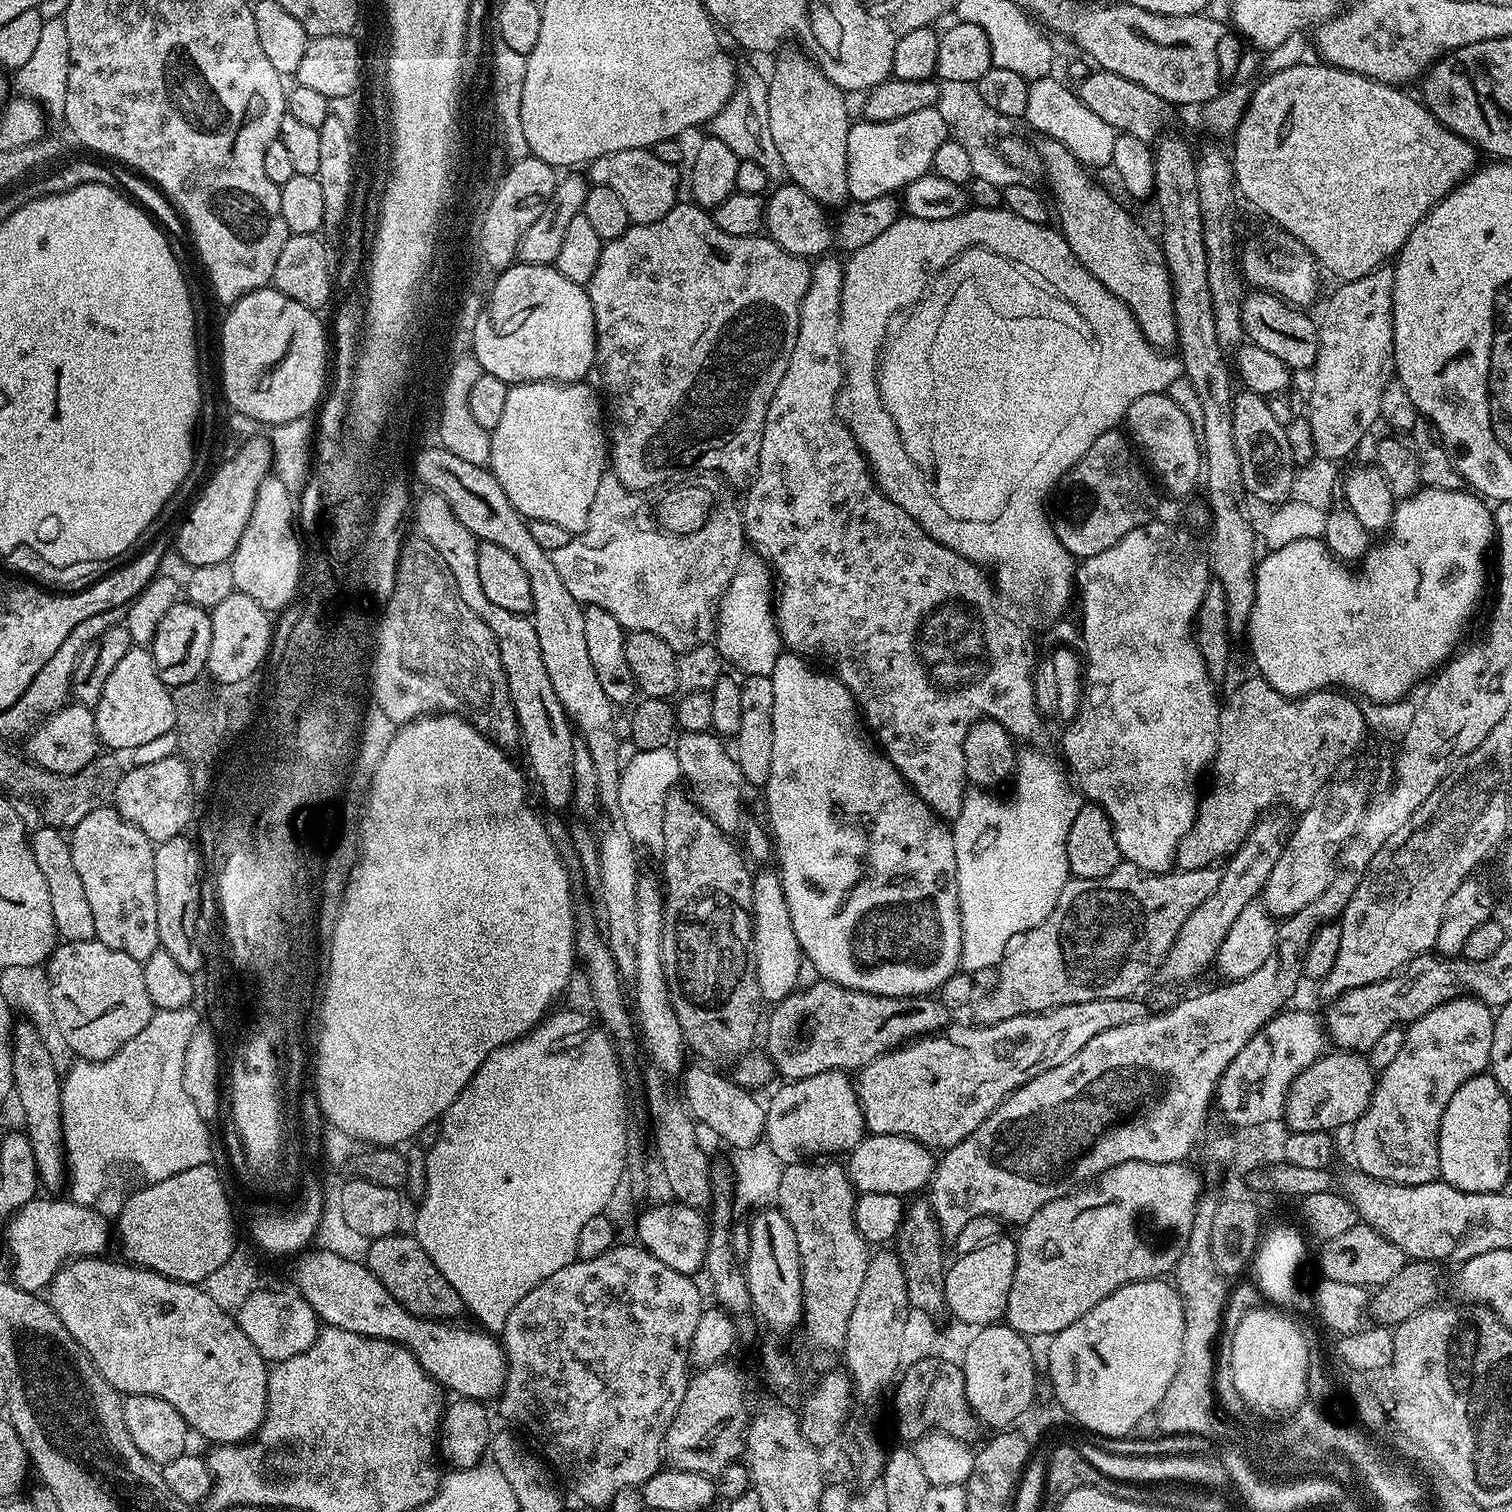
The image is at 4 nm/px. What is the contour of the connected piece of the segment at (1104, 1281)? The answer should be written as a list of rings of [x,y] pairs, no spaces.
[[[1122,1162],[1071,1196],[1046,1202],[1046,1206],[1019,1229],[1018,1263],[1003,1315],[1008,1327],[1025,1338],[1051,1338],[1078,1322],[1082,1314],[1090,1314],[1090,1310],[1094,1310],[1102,1298],[1114,1294],[1114,1290],[1139,1280],[1167,1277],[1186,1246],[1190,1226],[1194,1226],[1196,1206],[1202,1199],[1200,1176],[1190,1165],[1188,1162]]]

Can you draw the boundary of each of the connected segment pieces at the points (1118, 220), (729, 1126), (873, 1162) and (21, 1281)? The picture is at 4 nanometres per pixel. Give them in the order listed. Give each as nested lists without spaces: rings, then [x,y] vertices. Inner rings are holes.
[[[1049,138],[1041,139],[1036,152],[1044,163],[1052,196],[1056,199],[1054,212],[1060,215],[1058,230],[1066,238],[1074,258],[1090,270],[1114,298],[1121,300],[1134,314],[1142,334],[1155,348],[1168,350],[1177,343],[1172,279],[1164,261],[1164,252],[1157,237],[1132,221],[1132,216],[1111,196],[1104,194],[1082,170],[1079,160],[1062,144]]]
[[[685,1067],[682,1073],[684,1107],[692,1119],[717,1132],[733,1149],[750,1147],[761,1143],[764,1133],[765,1105],[755,1100],[749,1089],[737,1084],[735,1079],[719,1076],[719,1071],[704,1068]],[[712,1071],[712,1072],[707,1072]],[[704,1123],[704,1124],[703,1124]]]
[[[865,1135],[851,1152],[847,1153],[846,1171],[857,1193],[894,1194],[901,1198],[911,1197],[919,1188],[927,1189],[938,1163],[933,1149],[905,1136]]]
[[[71,1198],[26,1202],[6,1221],[8,1227],[8,1256],[12,1259],[11,1283],[27,1292],[39,1293],[51,1284],[54,1274],[69,1260],[83,1256],[103,1257],[110,1240],[110,1224],[95,1207],[76,1204]]]

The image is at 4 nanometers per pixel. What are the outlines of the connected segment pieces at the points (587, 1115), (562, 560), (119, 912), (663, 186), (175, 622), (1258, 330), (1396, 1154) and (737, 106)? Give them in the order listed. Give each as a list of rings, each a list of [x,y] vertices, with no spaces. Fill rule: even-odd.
[[[549,1015],[540,1021],[531,1032],[521,1040],[503,1044],[494,1050],[478,1066],[471,1082],[458,1094],[458,1098],[445,1110],[439,1122],[442,1134],[434,1146],[426,1152],[426,1190],[419,1197],[420,1209],[416,1212],[416,1240],[430,1254],[430,1262],[438,1266],[442,1278],[458,1290],[465,1309],[470,1313],[477,1325],[483,1331],[493,1334],[503,1333],[506,1318],[510,1318],[510,1310],[534,1290],[550,1274],[558,1274],[562,1266],[577,1259],[576,1247],[578,1234],[590,1218],[601,1215],[604,1207],[612,1200],[616,1187],[621,1186],[625,1179],[625,1164],[627,1162],[627,1126],[630,1121],[628,1108],[624,1105],[624,1078],[620,1074],[620,1066],[616,1062],[616,1054],[612,1050],[613,1043],[605,1036],[595,1023],[591,1024],[584,1016],[555,1016]]]
[[[605,471],[601,481],[598,482],[598,494],[594,494],[594,502],[590,506],[590,514],[588,515],[588,525],[584,527],[578,534],[573,535],[570,542],[566,542],[566,546],[562,546],[562,550],[554,550],[550,553],[554,562],[554,570],[558,570],[559,577],[566,586],[566,590],[570,590],[570,594],[574,594],[574,598],[581,606],[591,606],[601,608],[607,613],[612,614],[614,618],[618,618],[618,622],[628,632],[645,632],[646,634],[658,634],[658,638],[662,638],[662,642],[666,642],[678,654],[688,652],[692,648],[696,648],[700,644],[707,644],[713,639],[714,633],[718,627],[717,608],[724,595],[724,591],[730,586],[730,582],[736,577],[737,572],[742,567],[742,561],[745,559],[744,548],[746,552],[746,537],[744,534],[744,518],[742,515],[741,505],[733,497],[733,489],[712,488],[712,516],[708,516],[708,530],[700,532],[700,548],[684,548],[684,544],[676,542],[678,548],[672,548],[674,544],[666,542],[666,538],[662,538],[652,524],[652,510],[648,508],[648,504],[644,504],[644,500],[639,494],[626,487],[620,479],[617,478],[615,472]]]
[[[105,806],[94,810],[94,814],[86,814],[78,826],[70,829],[70,854],[74,858],[74,866],[82,878],[82,887],[86,890],[86,898],[90,901],[90,911],[94,914],[94,930],[96,939],[110,946],[110,950],[122,950],[122,954],[130,954],[130,958],[141,962],[150,958],[160,948],[158,938],[158,902],[154,892],[154,841],[138,826],[126,822],[115,807]]]
[[[646,148],[634,150],[618,150],[614,154],[606,154],[587,165],[586,176],[592,184],[605,184],[622,198],[622,206],[626,206],[626,214],[632,224],[649,224],[658,222],[678,203],[676,191],[680,188],[680,176],[670,162],[662,162]]]
[[[179,602],[163,615],[157,633],[154,634],[150,651],[152,661],[158,670],[158,678],[170,689],[182,686],[186,682],[200,680],[205,675],[210,654],[209,609],[199,608],[187,602]]]
[[[1252,290],[1249,293],[1249,296],[1247,293],[1240,302],[1245,337],[1262,350],[1274,354],[1274,358],[1281,360],[1289,370],[1311,369],[1316,362],[1318,346],[1320,345],[1317,321],[1311,320],[1304,313],[1307,311],[1303,307],[1290,304],[1272,292]]]
[[[1461,998],[1438,1006],[1407,1025],[1402,1048],[1394,1062],[1379,1073],[1370,1106],[1350,1128],[1352,1156],[1359,1171],[1391,1184],[1425,1184],[1439,1177],[1438,1134],[1442,1114],[1446,1114],[1446,1102],[1450,1102],[1462,1082],[1481,1075],[1489,1067],[1493,1023],[1494,1012],[1489,1005],[1475,998]]]
[[[741,71],[738,76],[736,93],[722,106],[722,110],[710,122],[711,135],[717,136],[741,160],[758,162],[762,170],[766,170],[769,178],[785,175],[782,154],[778,154],[778,146],[774,146],[774,138],[770,138],[770,118],[768,117],[768,80],[756,72]]]

